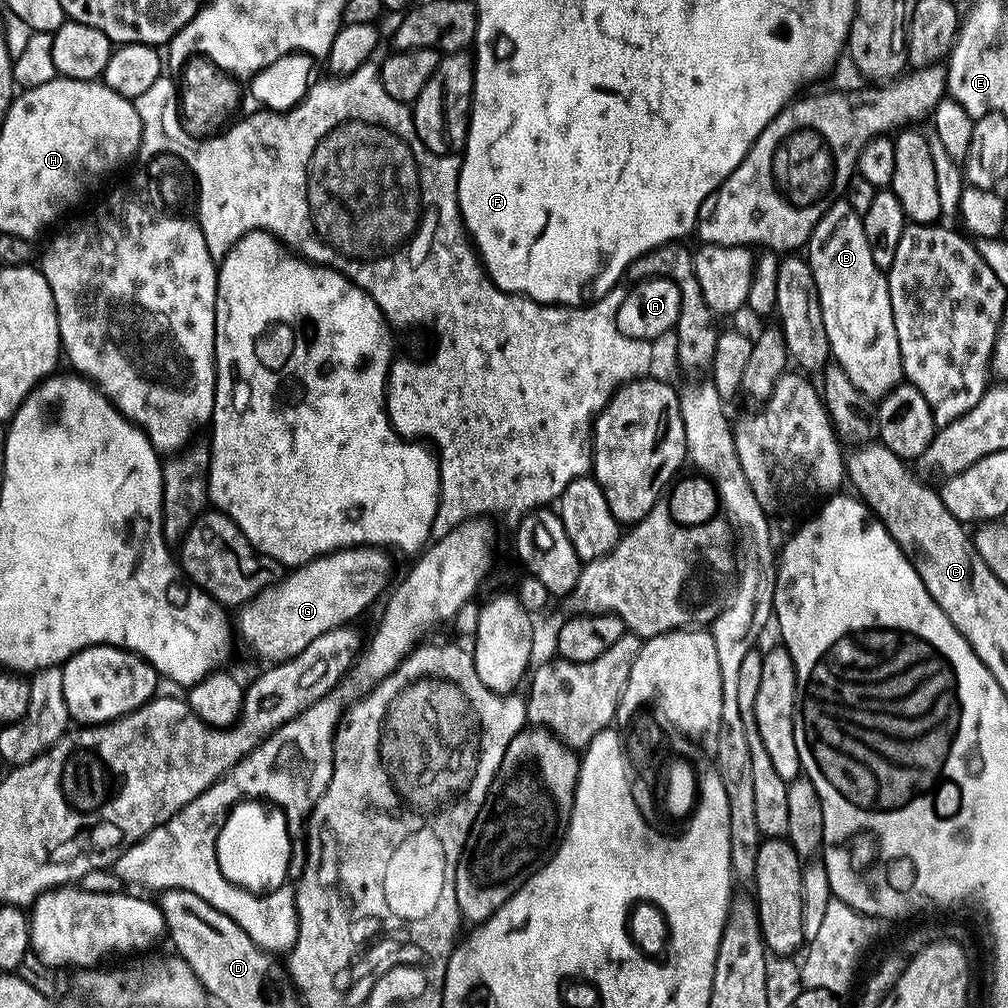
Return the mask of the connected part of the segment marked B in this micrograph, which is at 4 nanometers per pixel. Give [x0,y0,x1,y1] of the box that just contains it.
[806,199,904,402]

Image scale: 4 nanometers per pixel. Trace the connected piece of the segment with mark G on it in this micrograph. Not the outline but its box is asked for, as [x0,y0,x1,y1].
[234,548,392,665]

